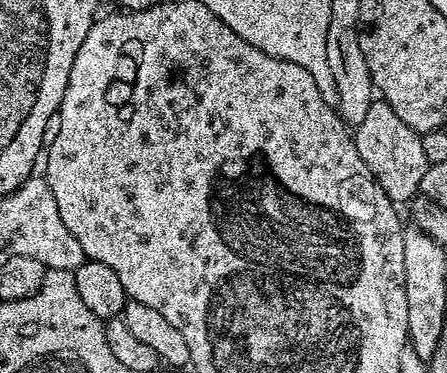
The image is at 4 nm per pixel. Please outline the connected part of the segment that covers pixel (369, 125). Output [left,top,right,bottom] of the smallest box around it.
[353,100,428,204]

